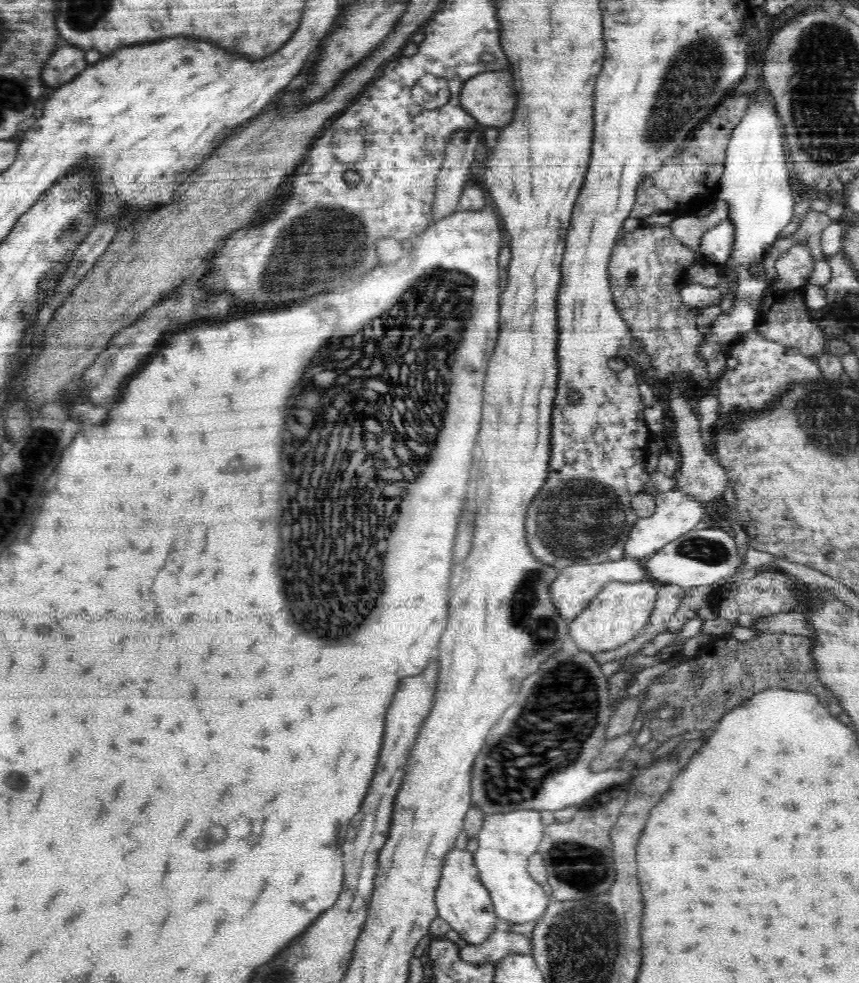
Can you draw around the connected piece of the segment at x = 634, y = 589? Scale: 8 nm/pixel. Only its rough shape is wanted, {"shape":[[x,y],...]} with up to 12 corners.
{"shape":[[609,583],[569,634],[591,653],[634,640],[661,585]]}

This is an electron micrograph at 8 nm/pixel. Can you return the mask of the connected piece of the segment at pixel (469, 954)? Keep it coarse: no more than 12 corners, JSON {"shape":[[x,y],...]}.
{"shape":[[501,926],[486,942],[462,947],[464,962],[484,964],[532,952],[523,934]]}

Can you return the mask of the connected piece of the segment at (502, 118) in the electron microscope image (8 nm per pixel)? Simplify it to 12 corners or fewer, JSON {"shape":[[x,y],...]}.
{"shape":[[484,72],[466,81],[462,108],[482,126],[512,122],[513,76]]}

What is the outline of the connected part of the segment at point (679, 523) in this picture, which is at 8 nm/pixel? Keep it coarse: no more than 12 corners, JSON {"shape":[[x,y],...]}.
{"shape":[[670,489],[638,518],[624,556],[645,561],[708,521],[710,504]]}

